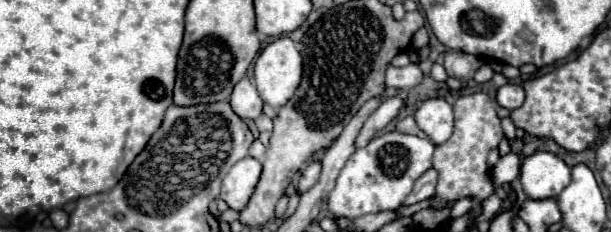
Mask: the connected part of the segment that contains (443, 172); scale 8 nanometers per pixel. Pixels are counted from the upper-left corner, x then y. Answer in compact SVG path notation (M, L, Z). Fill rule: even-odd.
M484 92L460 96L454 104L454 116L456 116L454 134L452 138L448 138L448 142L436 146L436 154L432 160L432 166L440 174L436 194L432 198L434 208L442 208L450 200L460 200L464 196L476 196L478 200L484 200L494 192L486 160L488 160L488 152L498 148L498 144L504 138L504 130L496 114L494 100Z

